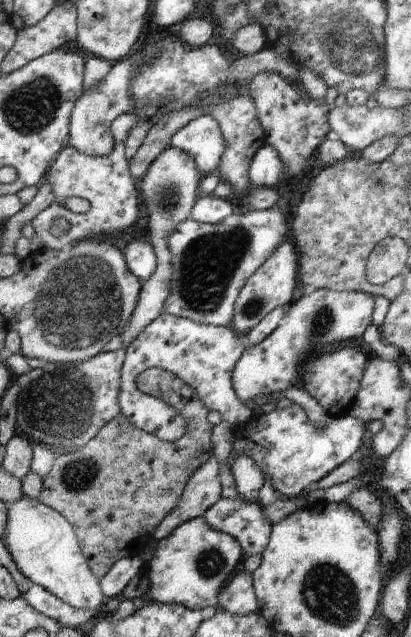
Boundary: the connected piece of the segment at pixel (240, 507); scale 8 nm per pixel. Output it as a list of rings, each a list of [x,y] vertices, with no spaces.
[[[222,497],[203,517],[212,528],[233,536],[249,556],[261,555],[268,544],[272,524],[256,501]]]

